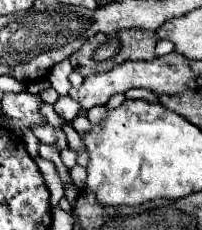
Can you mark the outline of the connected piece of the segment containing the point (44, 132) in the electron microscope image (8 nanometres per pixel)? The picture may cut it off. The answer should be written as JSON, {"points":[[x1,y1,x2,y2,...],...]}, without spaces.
{"points":[[41,123,41,127,31,127,35,137,41,141,41,143,47,143,47,145,55,145,59,151,67,147,67,141,65,141,65,133,59,129,59,127,53,127,49,123]]}

